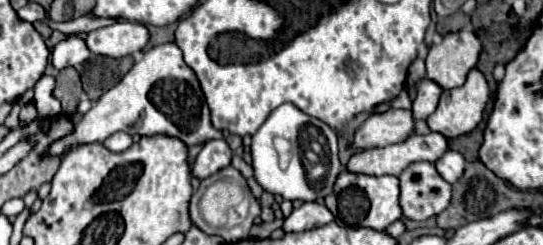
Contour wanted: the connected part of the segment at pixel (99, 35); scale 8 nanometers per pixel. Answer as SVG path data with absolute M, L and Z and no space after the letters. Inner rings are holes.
M116 21L110 27L92 31L86 35L86 43L92 53L122 59L146 47L150 35L146 25L132 21Z

